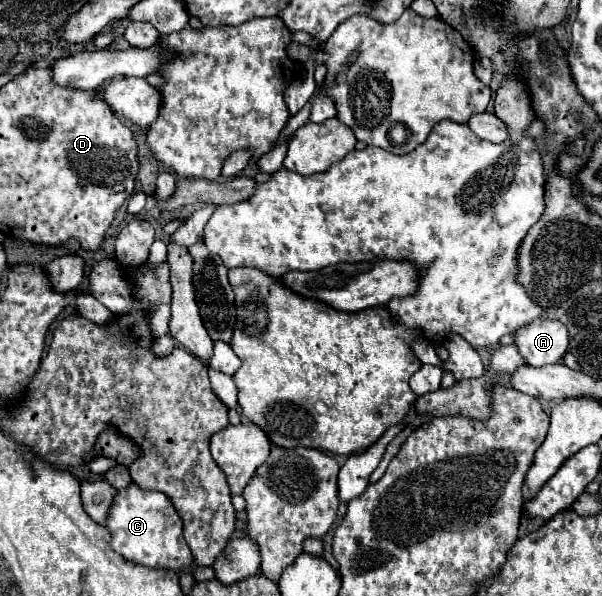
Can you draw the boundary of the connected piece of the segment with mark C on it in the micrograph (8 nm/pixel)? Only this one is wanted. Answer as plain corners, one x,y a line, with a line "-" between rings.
130,482
130,486
116,490
104,528
108,532
108,544
114,548
114,552
130,562
174,572
182,572
194,564
194,556
182,534
182,520
172,500
164,492
144,490
136,482

